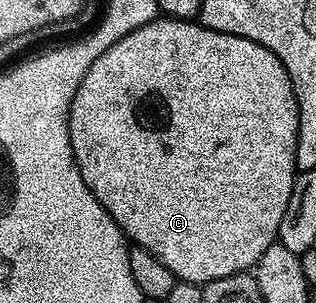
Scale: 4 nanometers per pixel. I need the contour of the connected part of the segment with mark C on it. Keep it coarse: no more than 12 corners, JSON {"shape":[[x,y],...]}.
{"shape":[[166,16],[93,60],[77,168],[178,281],[276,245],[299,109]]}

